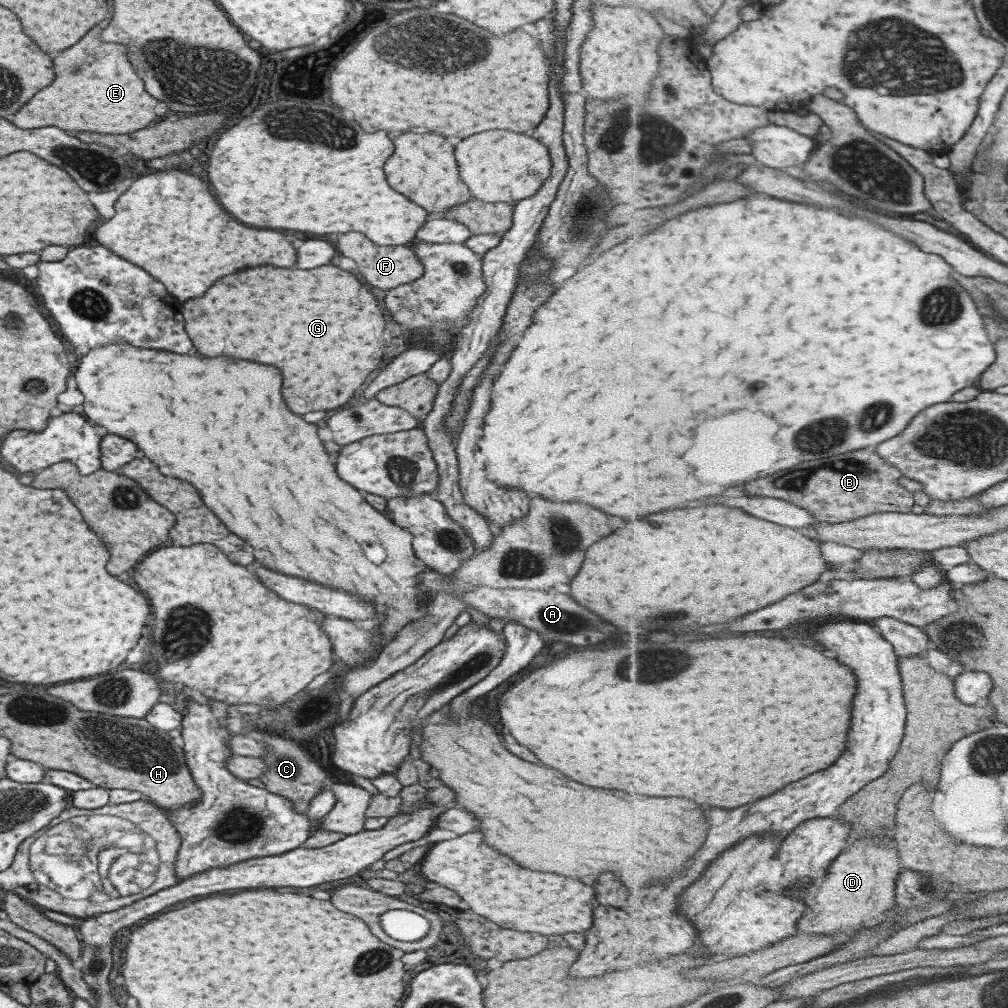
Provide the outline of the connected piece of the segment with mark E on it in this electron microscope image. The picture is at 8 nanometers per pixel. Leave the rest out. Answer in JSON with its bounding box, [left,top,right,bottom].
[11,20,157,134]

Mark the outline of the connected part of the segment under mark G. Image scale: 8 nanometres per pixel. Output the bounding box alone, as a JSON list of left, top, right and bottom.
[181,266,385,414]

